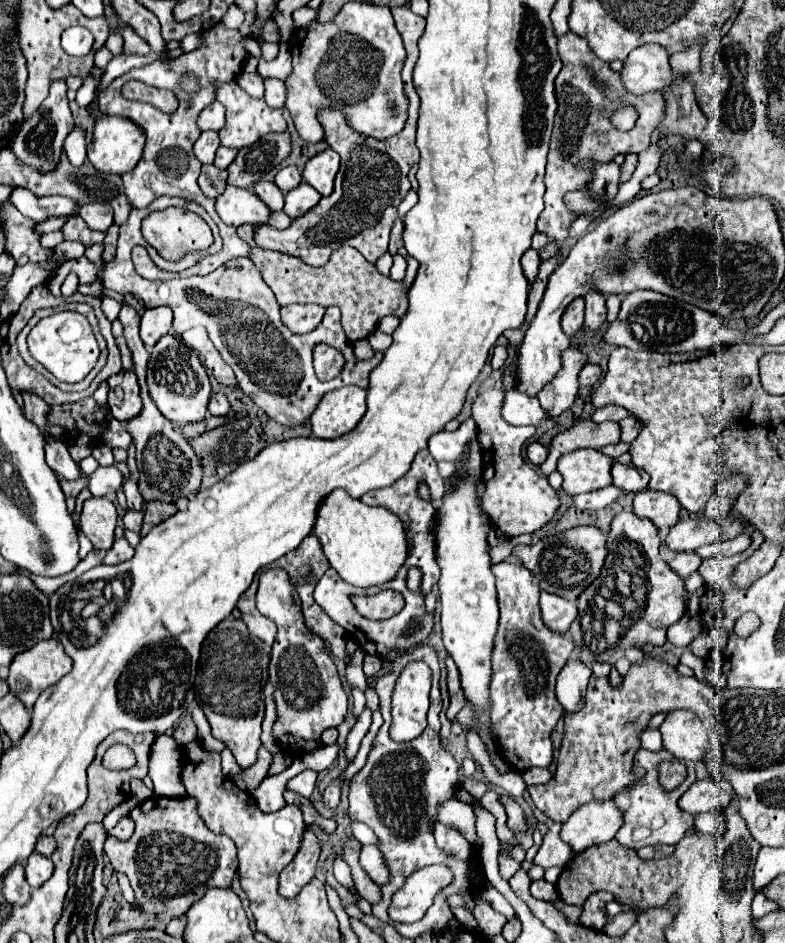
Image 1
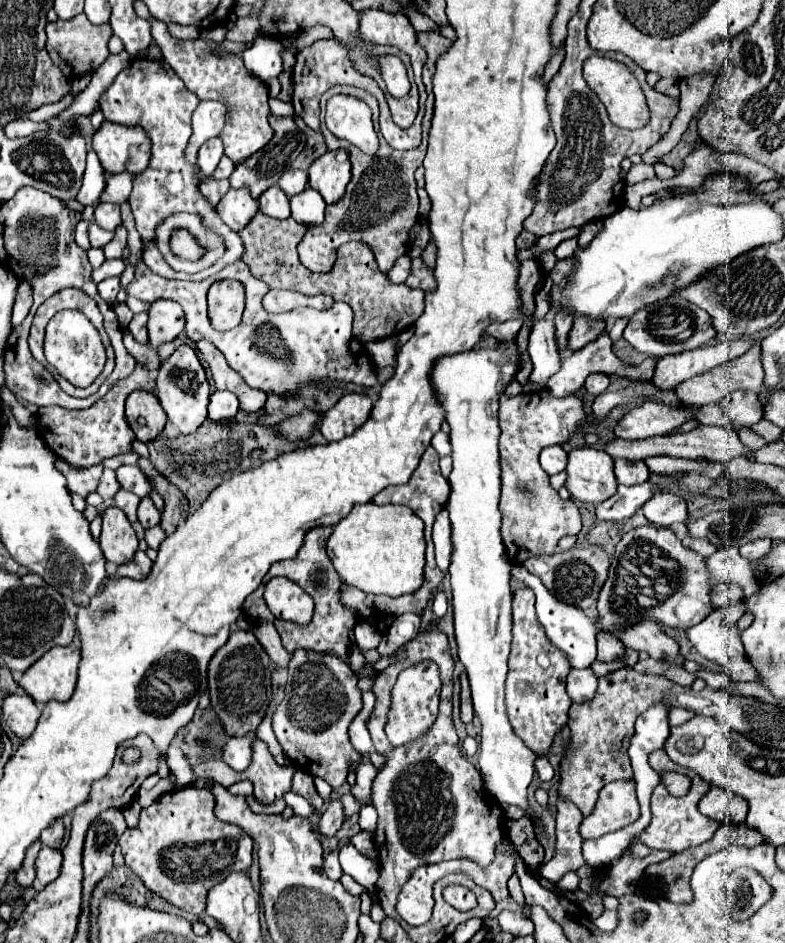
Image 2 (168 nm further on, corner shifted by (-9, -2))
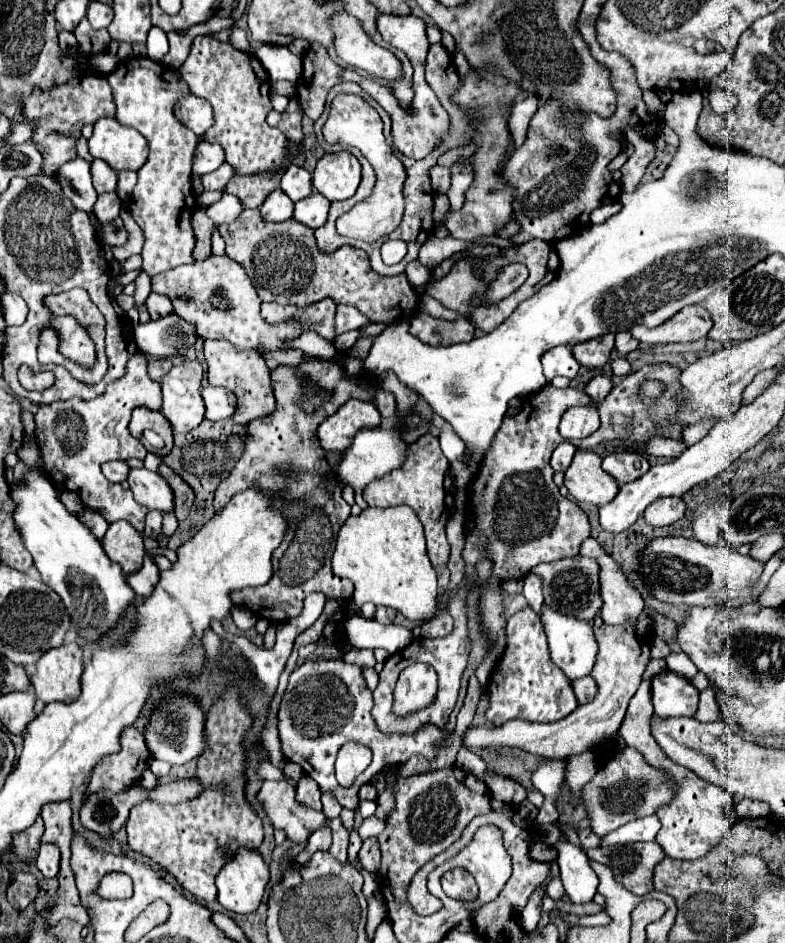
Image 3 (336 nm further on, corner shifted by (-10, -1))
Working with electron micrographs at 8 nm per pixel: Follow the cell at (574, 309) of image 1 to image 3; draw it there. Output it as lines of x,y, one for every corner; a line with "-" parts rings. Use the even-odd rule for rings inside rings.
602,335
594,341
584,341
572,349
574,359
588,369
602,369
610,361
610,351
614,349
614,335

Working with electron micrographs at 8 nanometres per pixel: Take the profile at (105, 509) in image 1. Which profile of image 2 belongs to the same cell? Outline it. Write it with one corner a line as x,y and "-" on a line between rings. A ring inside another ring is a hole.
109,506
101,514
101,550
107,560
115,564
129,562
137,550
137,536
127,520
125,512
119,510
117,506

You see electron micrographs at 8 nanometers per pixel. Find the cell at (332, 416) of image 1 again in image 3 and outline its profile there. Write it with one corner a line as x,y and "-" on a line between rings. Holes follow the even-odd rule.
348,401
342,405
332,417
328,417
318,427
318,439
324,451
332,453
344,453
352,441
358,429
374,429
382,423
382,417
374,403
370,401

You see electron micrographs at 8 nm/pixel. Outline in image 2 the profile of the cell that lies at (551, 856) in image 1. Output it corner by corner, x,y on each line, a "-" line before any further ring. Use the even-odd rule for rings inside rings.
557,800
557,840
555,840
555,856
549,862
537,866
537,876
559,882
559,878
569,870
579,870
585,864
581,854
583,838
579,836
579,824
583,816
571,802

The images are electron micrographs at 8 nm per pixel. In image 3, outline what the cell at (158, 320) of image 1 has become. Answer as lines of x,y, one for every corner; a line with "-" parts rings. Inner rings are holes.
150,293
150,295
148,295
146,307
148,307
148,313
150,313
152,319
158,319
158,317
174,311
170,299
168,299
166,295
158,295
158,293

